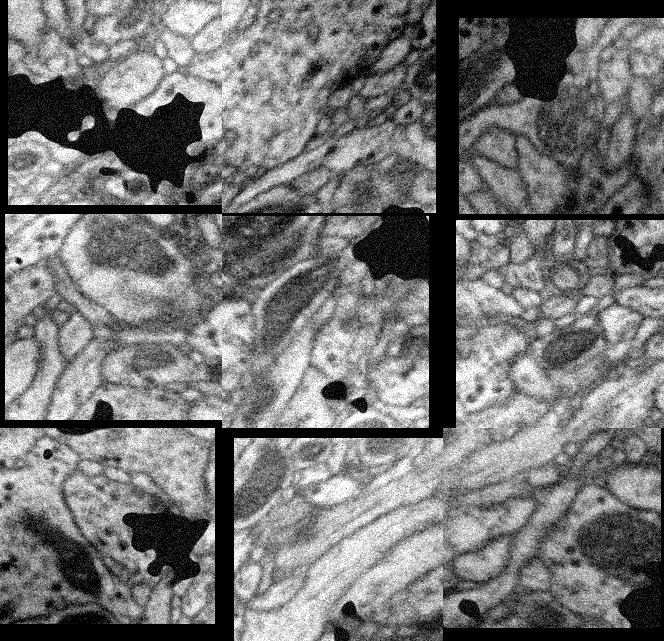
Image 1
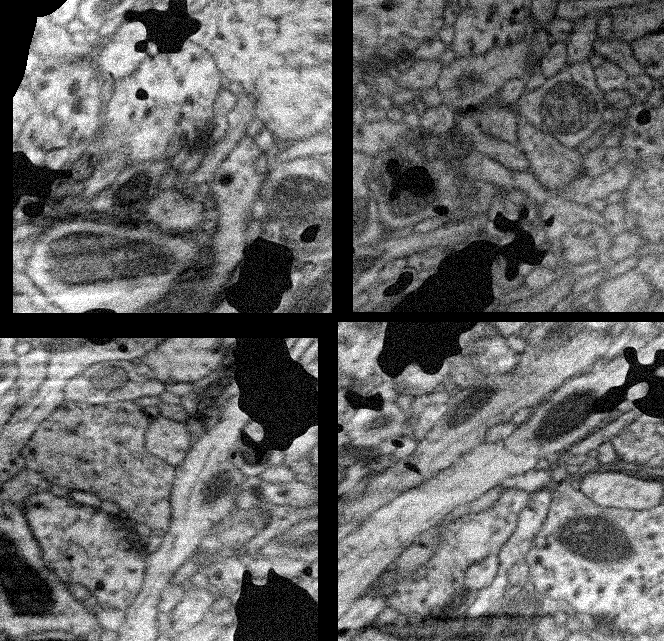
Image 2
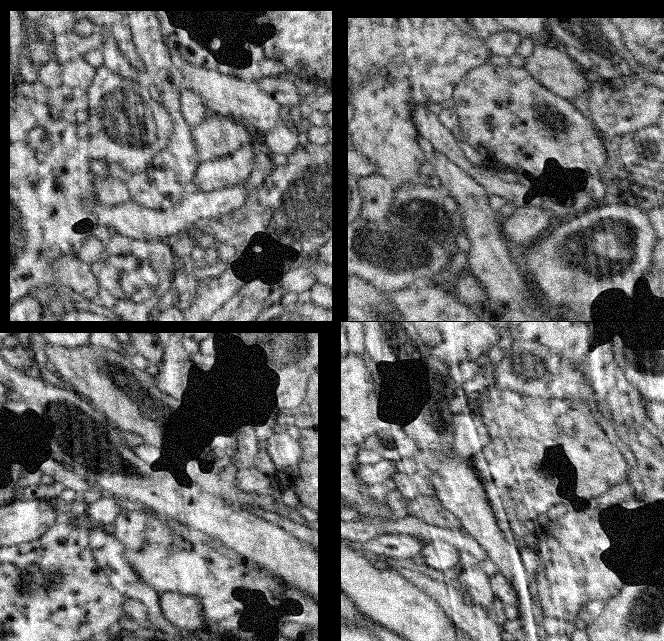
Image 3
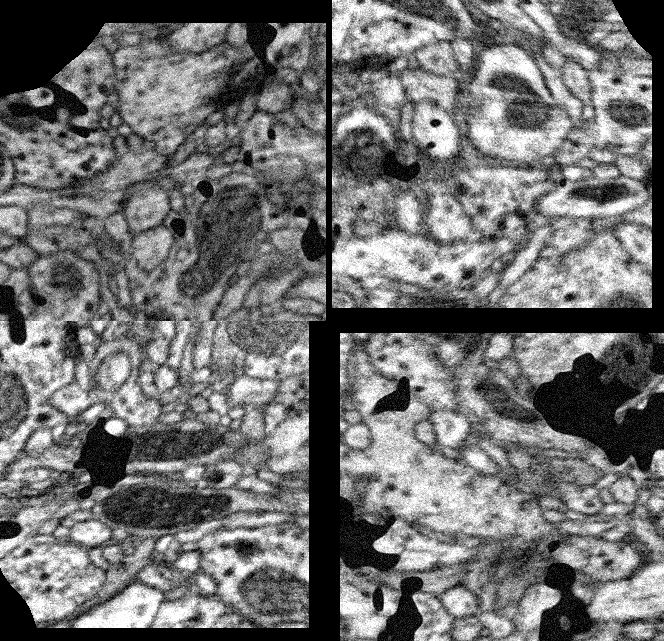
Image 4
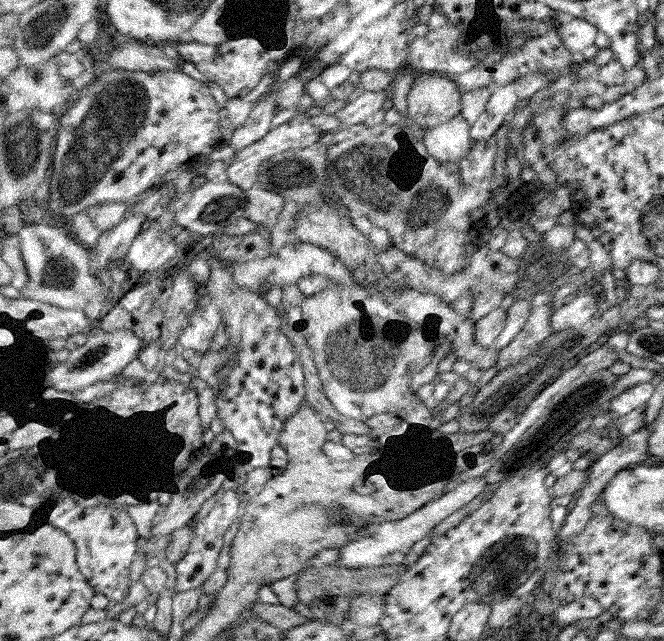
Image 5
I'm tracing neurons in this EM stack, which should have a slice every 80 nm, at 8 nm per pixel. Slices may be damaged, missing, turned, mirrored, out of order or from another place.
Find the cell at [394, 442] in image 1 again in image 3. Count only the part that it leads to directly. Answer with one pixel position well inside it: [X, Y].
[285, 450]

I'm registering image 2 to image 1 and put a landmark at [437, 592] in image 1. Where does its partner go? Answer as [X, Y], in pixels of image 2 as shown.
[445, 581]

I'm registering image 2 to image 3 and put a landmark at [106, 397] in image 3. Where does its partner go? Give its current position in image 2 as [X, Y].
[547, 377]

